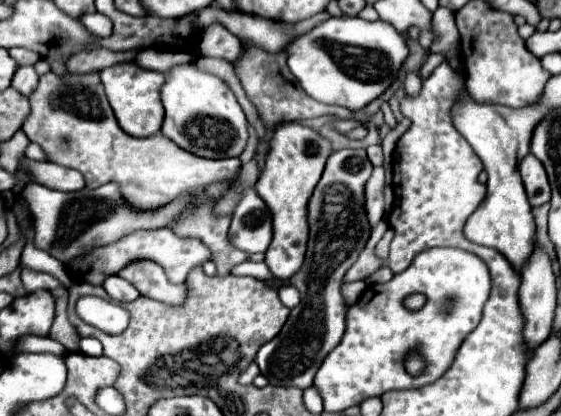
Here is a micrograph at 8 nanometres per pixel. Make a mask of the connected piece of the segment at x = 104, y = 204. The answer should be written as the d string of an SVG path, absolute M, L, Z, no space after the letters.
M115 183L101 185L97 189L81 189L75 193L63 193L55 189L47 189L43 185L27 185L23 189L23 197L29 203L33 225L35 225L35 247L47 251L63 265L73 261L75 253L85 253L95 245L107 245L121 239L131 229L159 229L165 227L169 217L175 217L181 209L187 207L185 197L177 203L169 203L157 213L141 213L135 215L127 209L127 203L121 199Z

